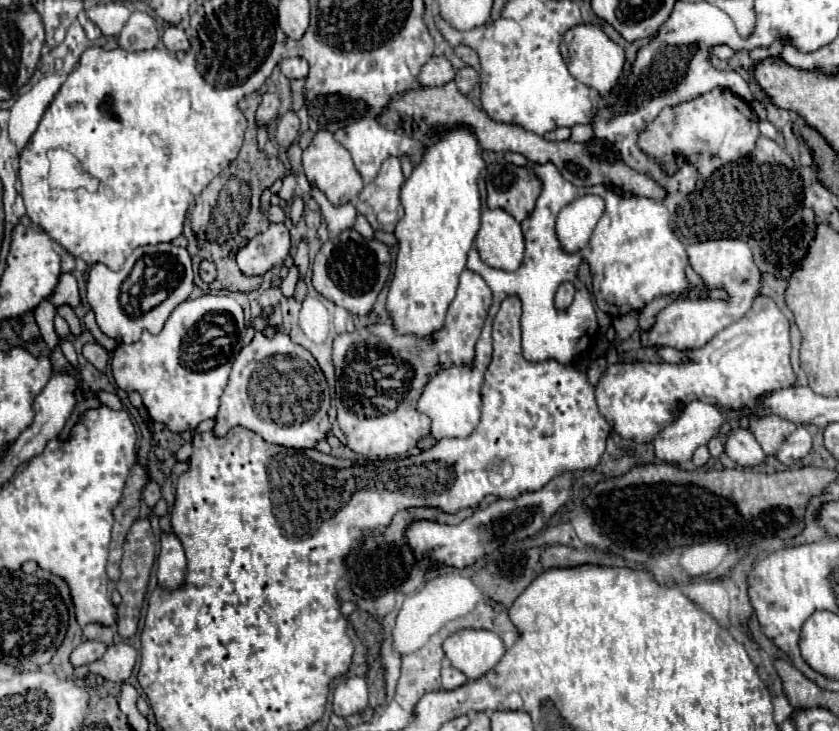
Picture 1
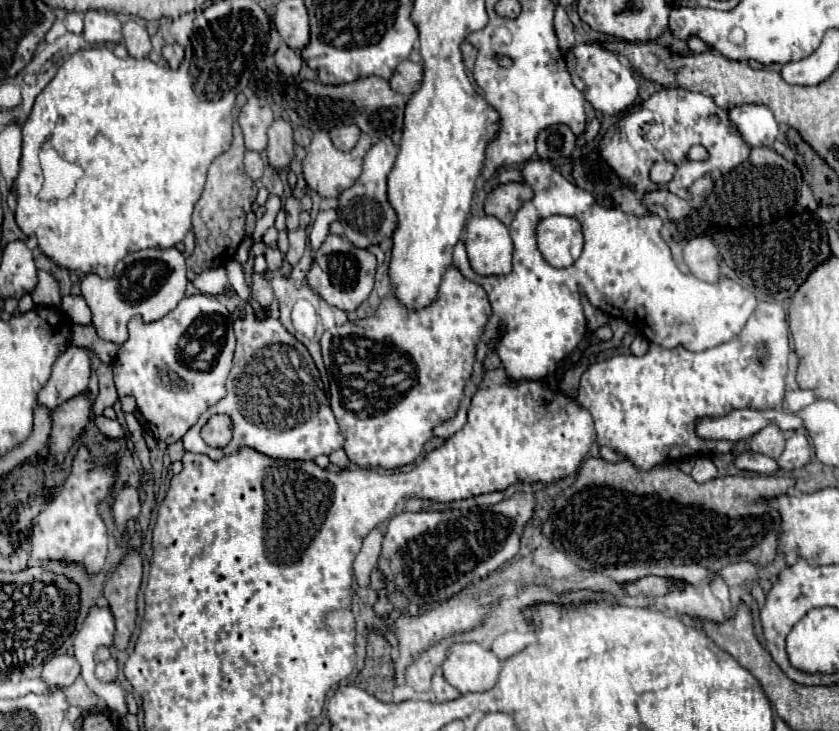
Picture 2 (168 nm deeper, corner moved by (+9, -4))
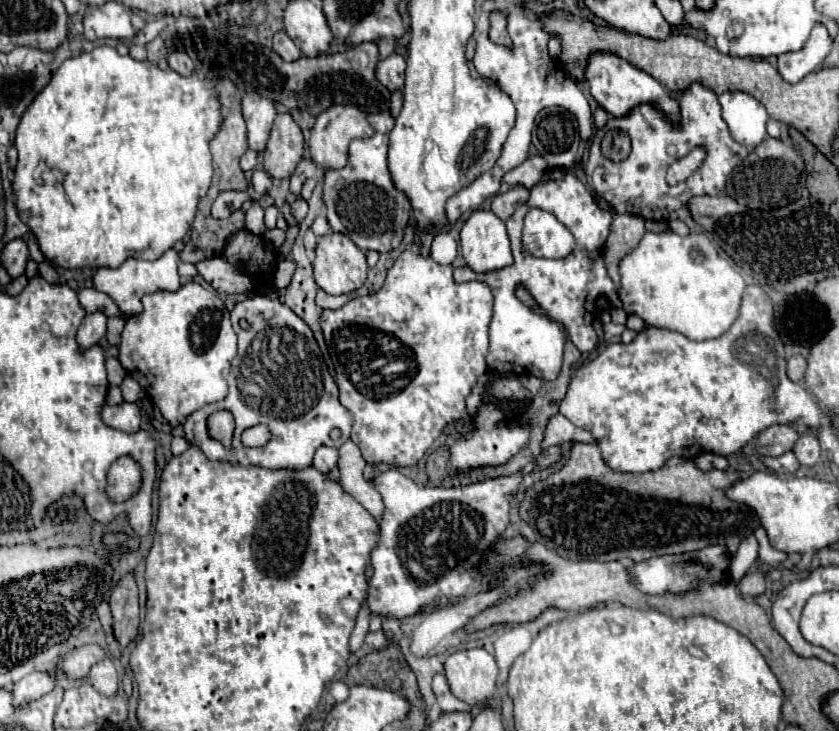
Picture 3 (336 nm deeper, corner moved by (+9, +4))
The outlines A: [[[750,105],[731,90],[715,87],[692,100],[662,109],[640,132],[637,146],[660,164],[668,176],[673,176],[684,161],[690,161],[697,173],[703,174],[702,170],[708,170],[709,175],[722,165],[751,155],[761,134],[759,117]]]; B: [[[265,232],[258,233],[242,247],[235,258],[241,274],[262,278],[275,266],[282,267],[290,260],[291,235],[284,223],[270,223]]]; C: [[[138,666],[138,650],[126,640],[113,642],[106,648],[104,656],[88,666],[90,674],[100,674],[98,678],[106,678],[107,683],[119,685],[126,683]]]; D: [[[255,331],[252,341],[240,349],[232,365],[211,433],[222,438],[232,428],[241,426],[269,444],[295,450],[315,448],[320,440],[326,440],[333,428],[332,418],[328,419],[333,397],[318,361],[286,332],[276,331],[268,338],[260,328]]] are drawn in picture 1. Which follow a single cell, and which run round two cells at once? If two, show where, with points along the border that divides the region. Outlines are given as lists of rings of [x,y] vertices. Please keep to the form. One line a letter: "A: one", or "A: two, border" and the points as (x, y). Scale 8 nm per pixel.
A: one
B: one
C: one
D: one

